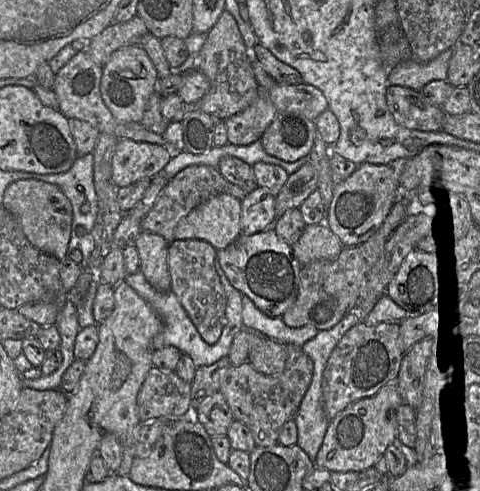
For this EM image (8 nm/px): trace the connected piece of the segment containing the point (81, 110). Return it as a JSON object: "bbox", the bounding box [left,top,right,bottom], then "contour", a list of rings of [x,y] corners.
{"bbox":[52,51,165,146],"contour":[[[79,51],[55,74],[52,90],[58,99],[58,110],[68,119],[86,121],[99,133],[115,135],[119,139],[132,139],[165,146],[162,135],[146,129],[140,122],[116,120],[105,106],[100,94],[102,66],[97,65],[87,51]]]}

